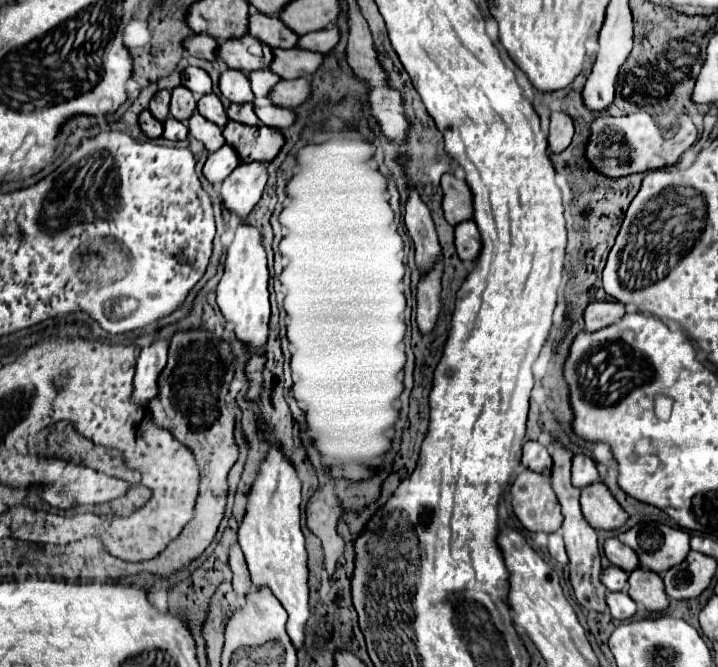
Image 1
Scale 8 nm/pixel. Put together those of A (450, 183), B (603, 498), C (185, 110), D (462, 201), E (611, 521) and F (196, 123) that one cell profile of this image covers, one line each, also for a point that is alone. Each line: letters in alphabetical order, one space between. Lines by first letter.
A D
B E
C
F

